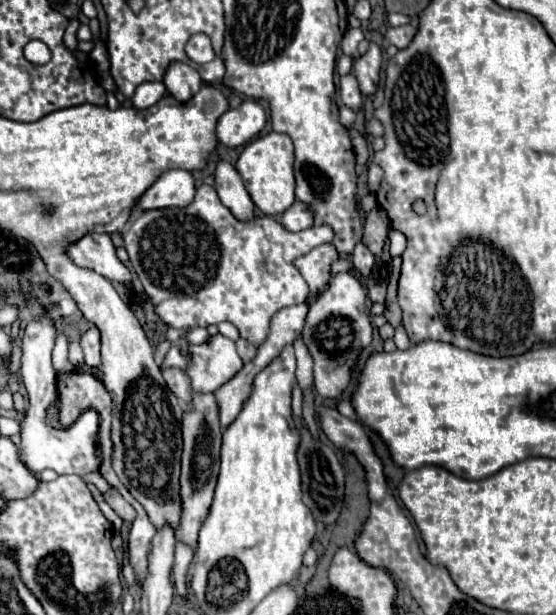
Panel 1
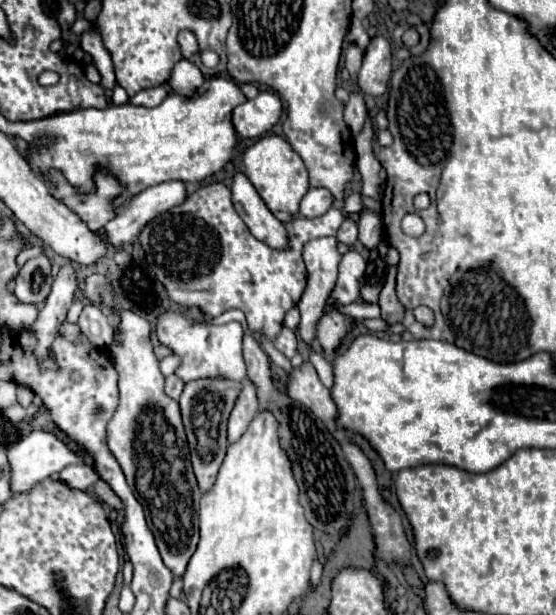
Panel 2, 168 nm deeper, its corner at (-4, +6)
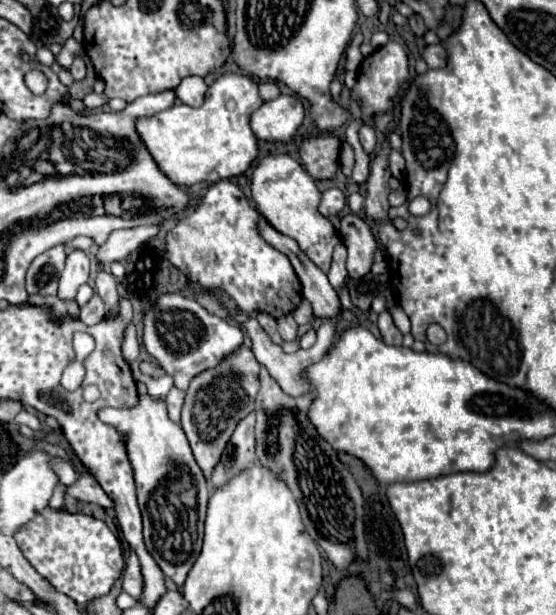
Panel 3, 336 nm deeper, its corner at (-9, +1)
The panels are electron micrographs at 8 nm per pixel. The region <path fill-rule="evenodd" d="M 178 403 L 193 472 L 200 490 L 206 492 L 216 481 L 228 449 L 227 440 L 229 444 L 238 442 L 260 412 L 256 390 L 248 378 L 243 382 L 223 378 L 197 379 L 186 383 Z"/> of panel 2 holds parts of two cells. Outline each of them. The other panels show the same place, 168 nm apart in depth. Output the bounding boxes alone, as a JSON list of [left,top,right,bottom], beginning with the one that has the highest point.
[[179,378,243,491],[227,378,260,444]]

